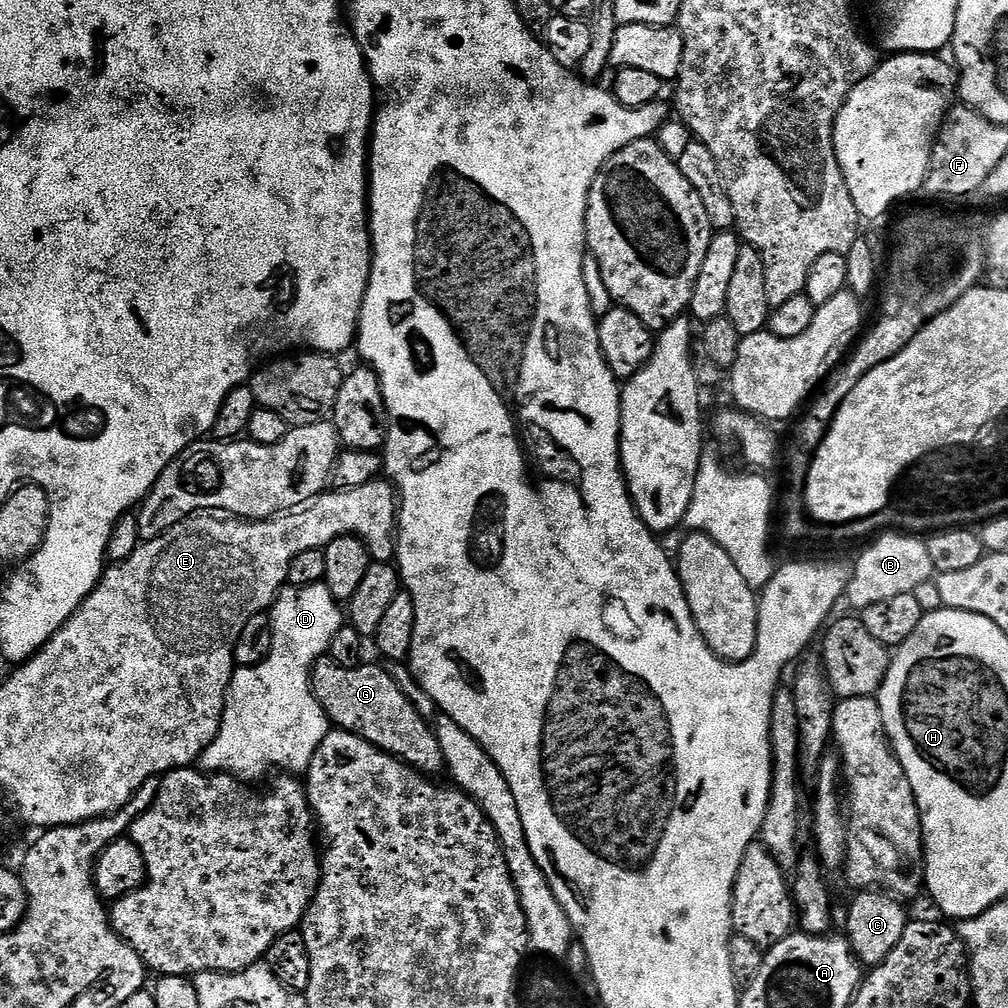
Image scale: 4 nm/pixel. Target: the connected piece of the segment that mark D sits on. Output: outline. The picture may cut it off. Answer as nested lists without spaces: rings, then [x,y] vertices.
[[[325,584],[298,586],[297,588],[285,586],[280,589],[280,594],[276,597],[276,603],[273,604],[270,609],[270,619],[272,622],[272,649],[268,657],[260,664],[255,664],[253,668],[236,668],[235,671],[233,671],[232,681],[230,682],[228,693],[224,699],[224,717],[220,723],[220,729],[214,738],[214,742],[200,755],[198,761],[199,767],[209,774],[213,772],[223,772],[226,776],[235,776],[236,779],[241,782],[256,782],[252,780],[260,780],[267,772],[273,771],[272,773],[275,773],[277,770],[284,774],[307,773],[310,762],[318,750],[318,746],[322,746],[326,734],[330,731],[328,716],[324,713],[322,706],[316,701],[312,693],[312,665],[327,653],[334,634],[338,634],[338,630],[345,627],[346,616],[342,611],[341,605],[334,598],[334,594],[330,594],[330,590]]]

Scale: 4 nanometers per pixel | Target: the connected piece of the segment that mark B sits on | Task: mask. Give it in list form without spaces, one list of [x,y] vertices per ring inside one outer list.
[[[883,533],[860,556],[860,561],[850,572],[846,600],[863,610],[874,602],[886,602],[886,598],[895,598],[898,594],[916,592],[924,583],[931,581],[934,569],[930,562],[928,545],[923,539],[912,534]]]

